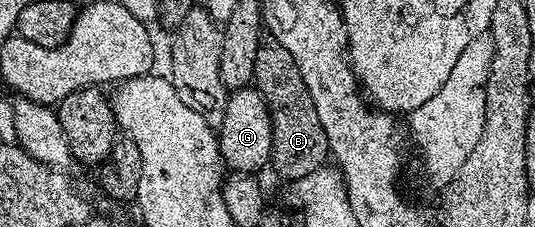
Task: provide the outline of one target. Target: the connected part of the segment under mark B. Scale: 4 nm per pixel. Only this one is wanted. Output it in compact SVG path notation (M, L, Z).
M267 40L258 49L253 84L261 91L266 106L270 108L270 122L274 128L270 156L272 169L275 169L286 183L293 183L304 179L304 175L312 175L312 171L323 168L331 156L328 135L324 127L320 127L316 103L312 103L312 95L308 95L308 87L304 87L304 79L300 79L300 71L292 55L284 51L278 41Z

